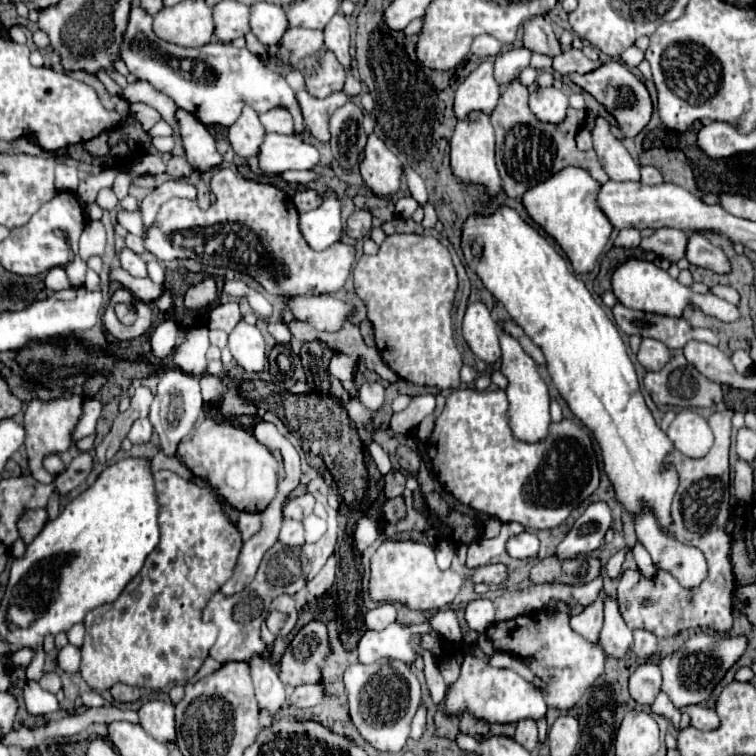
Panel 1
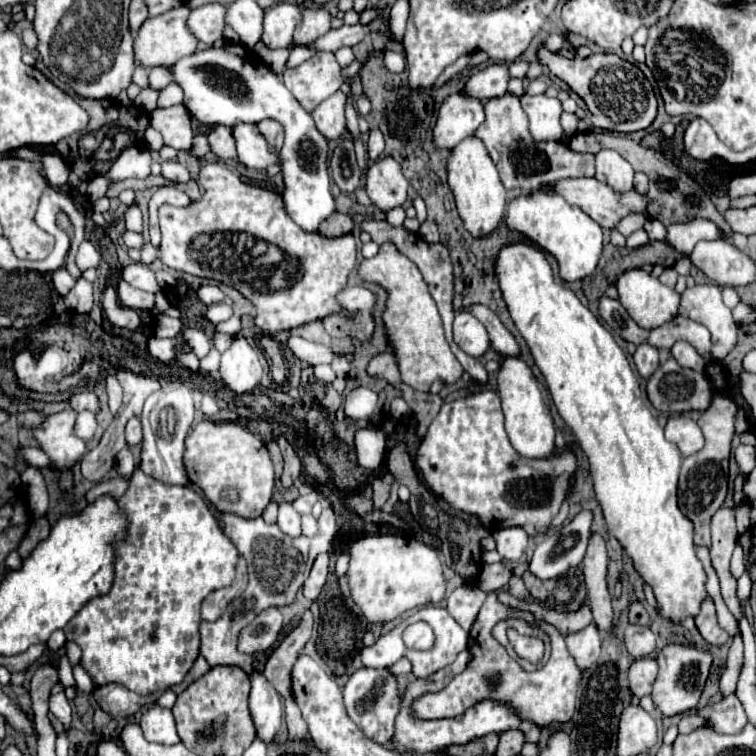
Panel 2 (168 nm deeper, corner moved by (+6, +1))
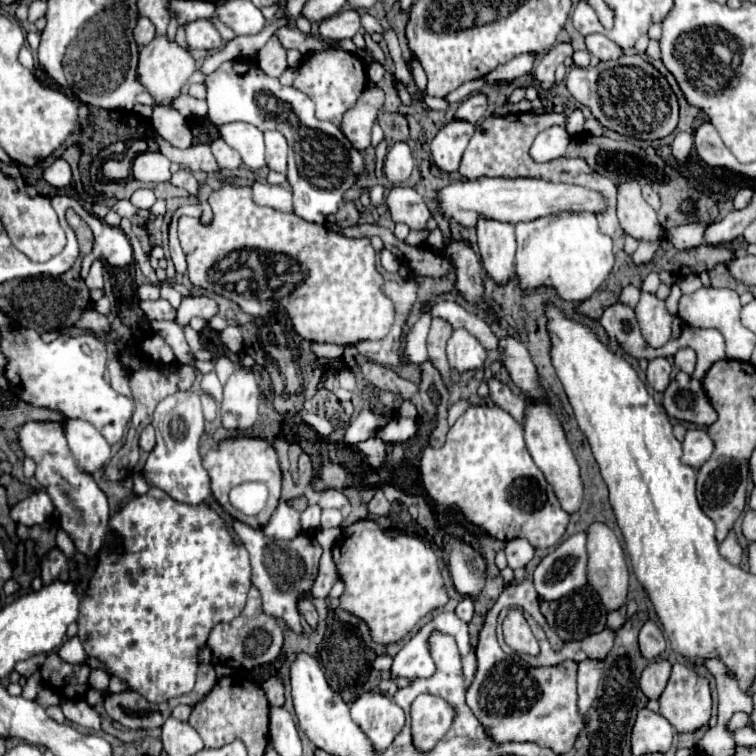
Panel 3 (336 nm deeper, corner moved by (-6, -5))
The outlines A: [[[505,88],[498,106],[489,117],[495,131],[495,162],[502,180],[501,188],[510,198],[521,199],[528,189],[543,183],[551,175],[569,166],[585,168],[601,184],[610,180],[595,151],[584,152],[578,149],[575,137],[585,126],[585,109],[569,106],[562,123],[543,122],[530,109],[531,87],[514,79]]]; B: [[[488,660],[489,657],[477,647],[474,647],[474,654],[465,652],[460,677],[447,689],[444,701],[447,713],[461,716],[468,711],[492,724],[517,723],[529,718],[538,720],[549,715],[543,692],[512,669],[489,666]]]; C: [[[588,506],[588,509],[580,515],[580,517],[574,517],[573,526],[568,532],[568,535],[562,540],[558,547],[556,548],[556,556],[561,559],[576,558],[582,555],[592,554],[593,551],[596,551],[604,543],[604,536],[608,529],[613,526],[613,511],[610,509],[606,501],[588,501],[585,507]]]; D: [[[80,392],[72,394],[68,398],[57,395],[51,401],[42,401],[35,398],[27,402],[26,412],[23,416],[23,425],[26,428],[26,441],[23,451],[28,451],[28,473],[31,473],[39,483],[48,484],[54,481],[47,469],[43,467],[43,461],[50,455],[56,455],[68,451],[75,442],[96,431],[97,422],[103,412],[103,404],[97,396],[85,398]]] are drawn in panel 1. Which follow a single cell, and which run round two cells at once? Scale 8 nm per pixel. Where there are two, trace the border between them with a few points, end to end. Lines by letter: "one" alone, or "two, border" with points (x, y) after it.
A: one
B: one
C: one
D: two, border (85, 398), (81, 416), (71, 435), (74, 442)

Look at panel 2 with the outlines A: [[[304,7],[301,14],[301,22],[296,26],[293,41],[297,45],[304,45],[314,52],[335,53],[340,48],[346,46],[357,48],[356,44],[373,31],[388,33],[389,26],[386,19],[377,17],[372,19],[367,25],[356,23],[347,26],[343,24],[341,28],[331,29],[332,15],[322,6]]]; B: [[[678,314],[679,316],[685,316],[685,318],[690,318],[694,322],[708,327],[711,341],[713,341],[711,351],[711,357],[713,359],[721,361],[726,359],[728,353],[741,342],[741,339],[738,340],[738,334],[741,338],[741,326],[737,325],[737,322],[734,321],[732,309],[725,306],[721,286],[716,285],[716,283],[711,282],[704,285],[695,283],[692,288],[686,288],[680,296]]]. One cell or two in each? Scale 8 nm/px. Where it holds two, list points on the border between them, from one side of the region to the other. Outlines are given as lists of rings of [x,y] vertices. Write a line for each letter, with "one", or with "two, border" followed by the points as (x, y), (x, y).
A: two, border (331, 29), (317, 37), (304, 45)
B: one

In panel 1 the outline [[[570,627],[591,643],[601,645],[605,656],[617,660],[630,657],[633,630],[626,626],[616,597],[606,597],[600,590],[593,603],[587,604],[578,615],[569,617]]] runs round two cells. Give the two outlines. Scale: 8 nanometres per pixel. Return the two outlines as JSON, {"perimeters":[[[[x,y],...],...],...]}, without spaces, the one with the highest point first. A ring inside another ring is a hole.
{"perimeters":[[[[600,590],[593,603],[587,604],[578,615],[569,617],[569,624],[573,631],[585,636],[591,643],[599,642],[599,632],[603,627],[603,600],[605,597],[604,590]]],[[[605,597],[603,603],[603,627],[599,632],[599,644],[605,656],[617,660],[630,657],[633,648],[633,630],[626,626],[616,597]]]]}

